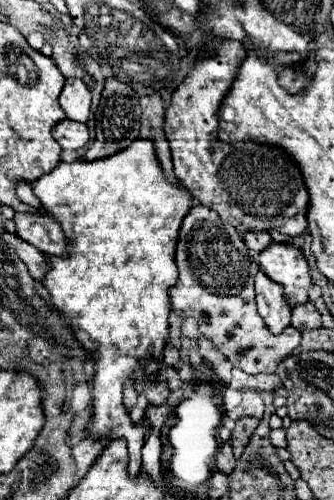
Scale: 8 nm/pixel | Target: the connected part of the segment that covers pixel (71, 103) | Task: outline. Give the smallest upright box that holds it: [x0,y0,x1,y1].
[59,77,91,123]

